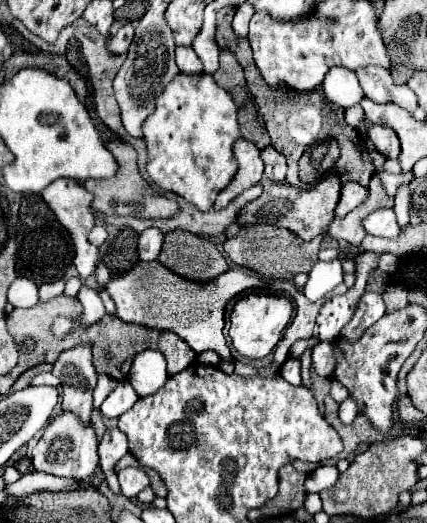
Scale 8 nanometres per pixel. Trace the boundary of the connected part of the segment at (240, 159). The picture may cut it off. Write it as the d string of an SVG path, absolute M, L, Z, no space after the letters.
M239 139L235 141L233 153L235 153L239 167L231 183L219 191L215 205L213 205L215 209L223 209L231 199L235 199L239 193L243 193L245 189L249 189L251 185L263 179L263 161L259 157L259 149L255 147L255 143L247 139Z

